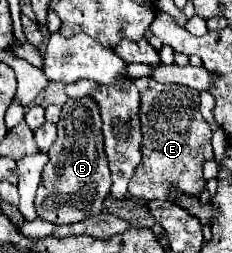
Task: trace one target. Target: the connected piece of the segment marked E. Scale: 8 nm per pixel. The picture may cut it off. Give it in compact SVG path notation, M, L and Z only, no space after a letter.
M136 78L134 86L140 92L140 126L142 126L142 162L136 168L128 192L132 198L138 200L170 200L170 186L176 182L176 192L186 194L186 196L200 196L206 180L202 176L202 164L206 160L214 158L212 152L212 144L210 144L210 128L208 122L202 118L198 104L200 104L200 96L196 90L188 88L188 86L178 86L178 84L158 84L150 78Z

